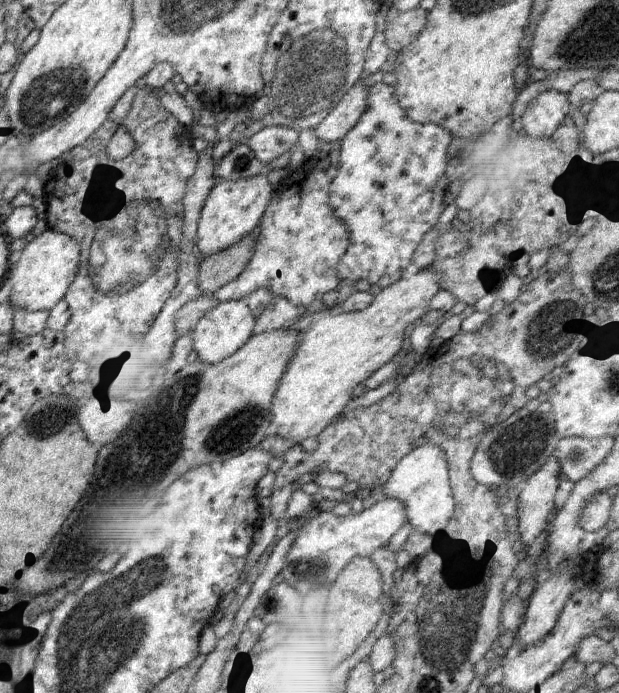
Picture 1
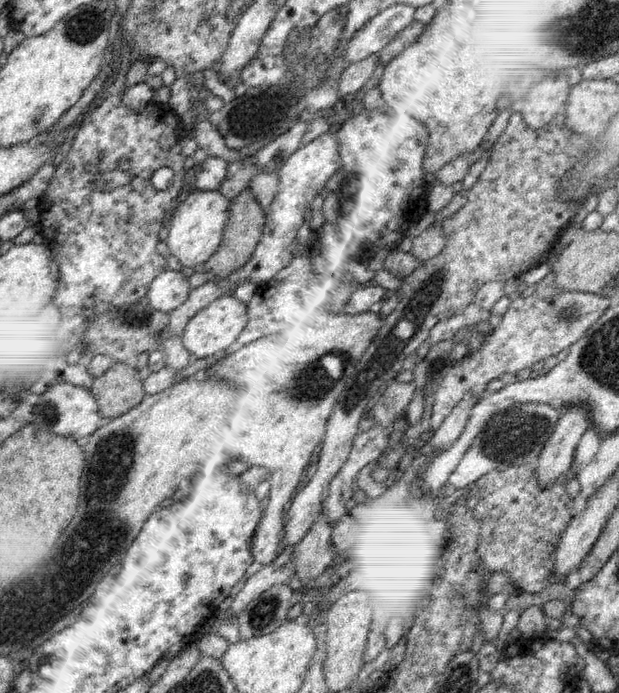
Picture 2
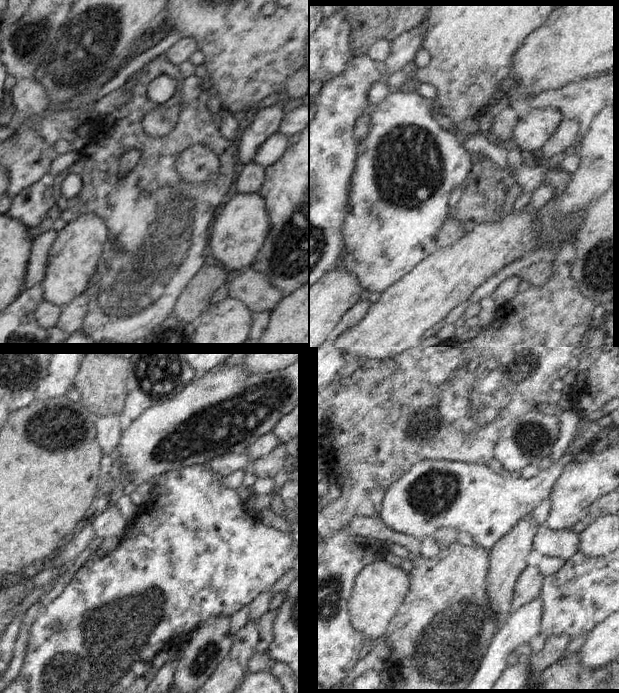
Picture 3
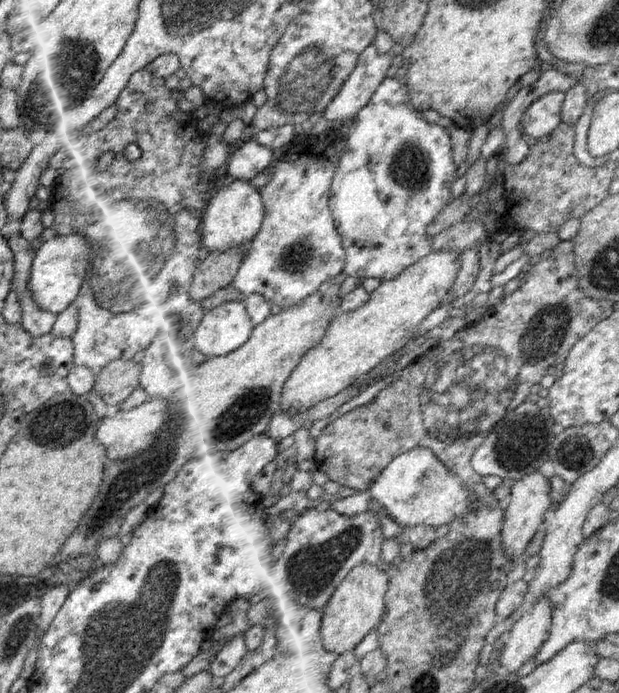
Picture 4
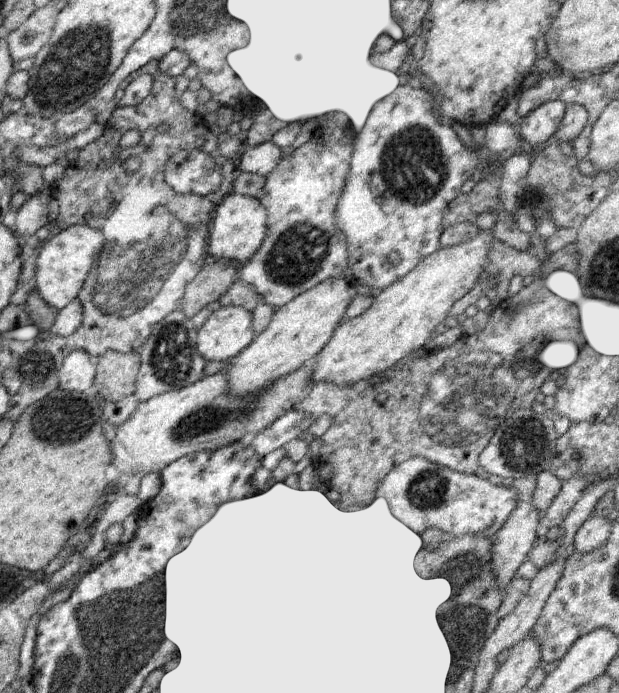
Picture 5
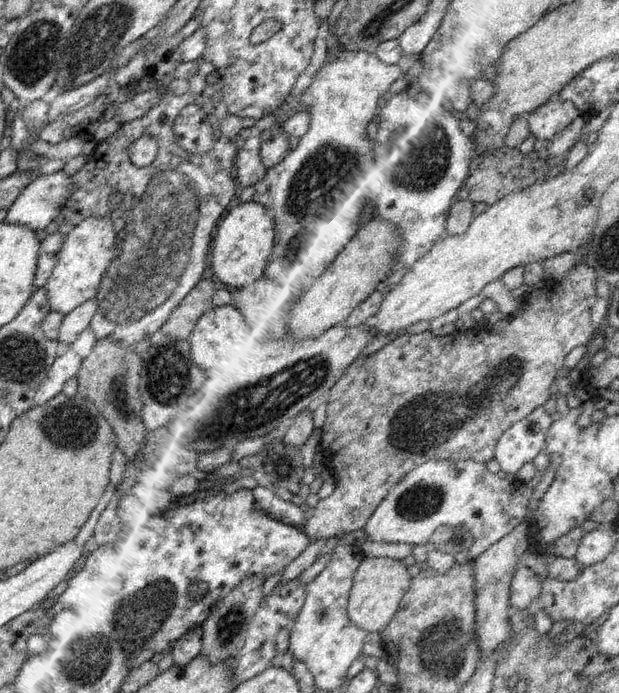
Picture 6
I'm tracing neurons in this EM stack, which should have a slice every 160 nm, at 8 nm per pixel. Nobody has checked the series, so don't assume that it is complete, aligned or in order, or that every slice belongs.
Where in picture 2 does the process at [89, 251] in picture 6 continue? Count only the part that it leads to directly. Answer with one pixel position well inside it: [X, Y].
[21, 284]

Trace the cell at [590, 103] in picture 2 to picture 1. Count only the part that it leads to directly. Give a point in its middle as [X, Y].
[607, 126]

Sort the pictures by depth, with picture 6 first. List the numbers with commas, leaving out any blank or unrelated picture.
6, 3, 5, 4, 1, 2

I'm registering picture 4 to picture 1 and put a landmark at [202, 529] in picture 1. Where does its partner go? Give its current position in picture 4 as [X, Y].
[204, 533]

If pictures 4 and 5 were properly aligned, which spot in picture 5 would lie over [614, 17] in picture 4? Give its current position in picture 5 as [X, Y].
[616, 21]

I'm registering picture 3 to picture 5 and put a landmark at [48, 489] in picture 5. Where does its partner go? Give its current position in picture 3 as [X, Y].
[36, 496]

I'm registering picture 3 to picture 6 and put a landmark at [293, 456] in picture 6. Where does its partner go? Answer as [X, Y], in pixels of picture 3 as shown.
[278, 468]

